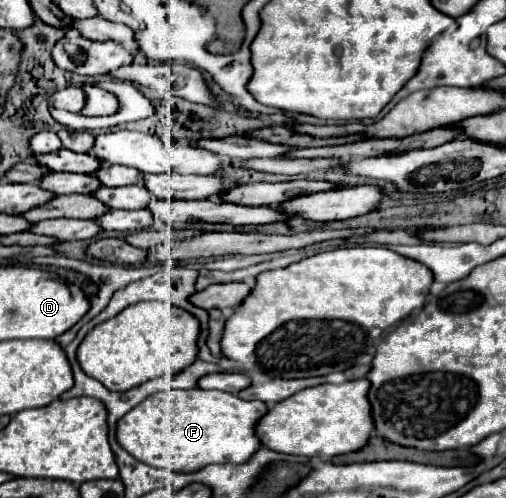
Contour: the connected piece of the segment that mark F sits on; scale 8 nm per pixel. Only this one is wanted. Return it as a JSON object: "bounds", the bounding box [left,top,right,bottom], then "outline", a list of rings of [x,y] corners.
{"bounds":[116,387,268,473],"outline":[[[198,387],[188,391],[166,389],[150,395],[146,401],[130,409],[130,413],[126,413],[122,419],[118,419],[116,441],[138,461],[180,473],[196,471],[210,463],[246,463],[252,457],[252,453],[260,447],[260,441],[254,433],[254,425],[266,411],[268,407],[262,405],[262,401],[244,401],[224,391],[204,391]]]}

